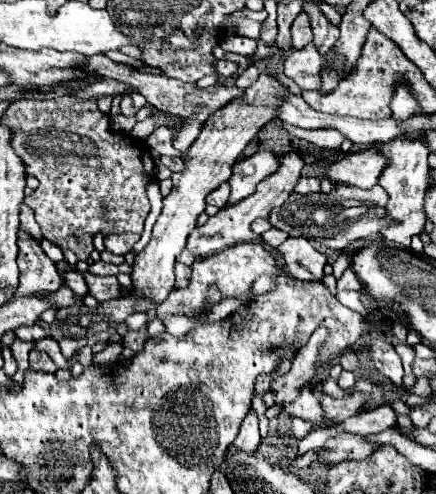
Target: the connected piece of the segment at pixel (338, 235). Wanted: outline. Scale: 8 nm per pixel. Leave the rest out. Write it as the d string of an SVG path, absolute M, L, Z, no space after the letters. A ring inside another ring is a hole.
M335 185L329 195L325 193L307 193L299 195L293 193L287 197L287 201L273 209L269 215L269 223L285 233L307 237L311 243L319 243L331 249L345 249L351 241L371 237L379 231L379 227L385 225L385 205L387 205L387 193L381 185L375 185L373 189L359 189L349 185Z

